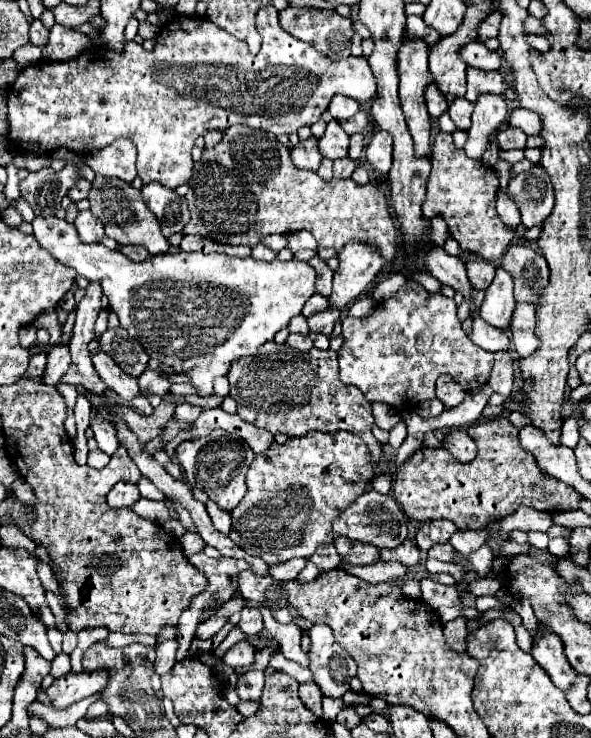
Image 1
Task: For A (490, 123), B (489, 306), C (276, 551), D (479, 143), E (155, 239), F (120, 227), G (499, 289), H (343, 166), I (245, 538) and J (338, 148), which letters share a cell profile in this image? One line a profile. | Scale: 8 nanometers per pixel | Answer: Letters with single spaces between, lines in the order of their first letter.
A D
B G
C I
E F
H
J

